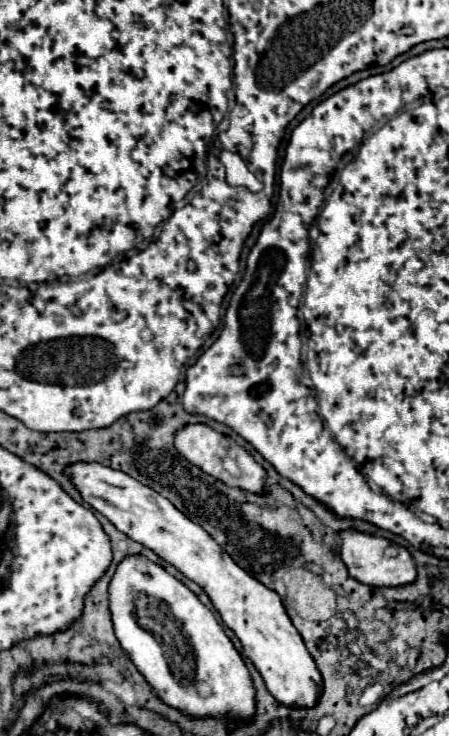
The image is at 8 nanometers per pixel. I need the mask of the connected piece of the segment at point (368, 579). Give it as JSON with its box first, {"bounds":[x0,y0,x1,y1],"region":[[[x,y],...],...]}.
{"bounds":[341,531,417,587],"region":[[[343,531],[341,537],[341,559],[345,561],[349,575],[371,587],[401,587],[417,579],[417,569],[409,551],[397,543],[391,543],[383,537],[373,537],[357,531]]]}

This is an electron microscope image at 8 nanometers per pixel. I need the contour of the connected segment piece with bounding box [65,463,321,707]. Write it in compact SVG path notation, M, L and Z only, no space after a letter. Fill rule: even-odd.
M71 463L65 467L65 475L89 507L105 515L121 533L143 543L163 561L175 565L187 579L205 589L223 623L237 635L245 655L261 673L269 693L277 701L293 707L315 705L321 693L321 673L305 649L299 631L293 627L281 597L273 589L265 587L237 567L225 549L219 547L203 527L177 511L169 499L161 497L157 491L145 487L127 473L115 471L101 463Z

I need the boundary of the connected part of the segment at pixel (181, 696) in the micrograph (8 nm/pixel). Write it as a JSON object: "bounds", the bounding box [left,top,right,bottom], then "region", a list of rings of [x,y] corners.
{"bounds":[109,555,255,717],"region":[[[127,555],[109,581],[109,611],[115,635],[139,673],[155,689],[159,699],[193,717],[251,717],[255,711],[255,689],[249,671],[225,635],[213,613],[179,579],[145,555]]]}

